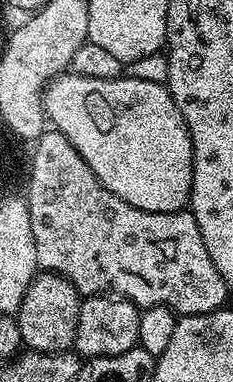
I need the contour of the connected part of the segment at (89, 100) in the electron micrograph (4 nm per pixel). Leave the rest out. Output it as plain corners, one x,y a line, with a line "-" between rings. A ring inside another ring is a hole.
62,73
52,79
45,89
45,114
48,122
56,130
61,131
63,137
67,137
67,141
71,141
71,145
75,145
75,149
87,161
87,165
95,173
95,177
99,177
101,184
107,189
111,189
111,193
115,193
115,197
127,201
127,205
135,205
135,209
143,209
151,213
175,213
189,207
189,194
193,180
193,142
189,136
187,125
164,82
156,83
153,79
128,79
128,77
96,79
95,77
79,77
72,73

